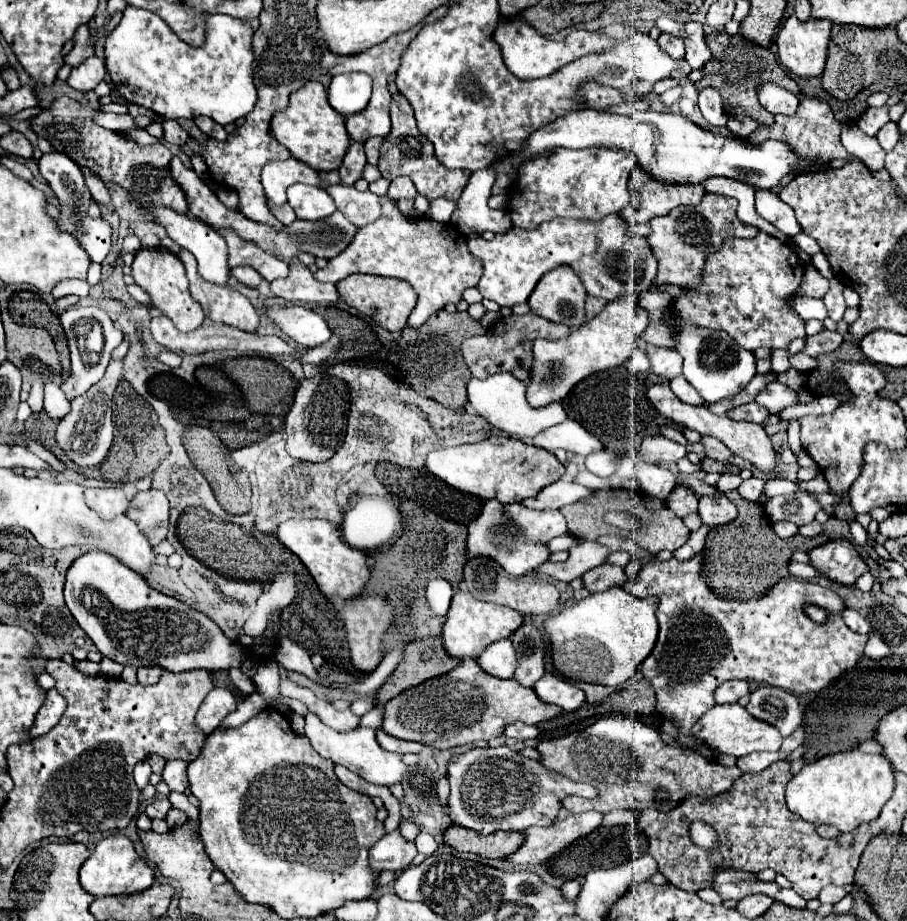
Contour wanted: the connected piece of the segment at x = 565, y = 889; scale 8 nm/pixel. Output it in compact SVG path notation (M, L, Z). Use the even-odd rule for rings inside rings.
M566 881L566 883L560 887L560 891L562 891L562 897L564 897L564 899L574 901L576 895L580 893L580 883L578 883L578 881Z

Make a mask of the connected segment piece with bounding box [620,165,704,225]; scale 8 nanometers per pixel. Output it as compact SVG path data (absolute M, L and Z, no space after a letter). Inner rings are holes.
M636 165L630 173L630 193L632 199L620 215L628 225L636 225L648 223L660 215L668 215L670 209L678 205L698 205L704 195L704 187L692 183L658 183Z

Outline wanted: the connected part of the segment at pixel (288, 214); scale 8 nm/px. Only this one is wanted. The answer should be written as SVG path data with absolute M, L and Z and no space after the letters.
M284 203L282 207L272 207L272 205L270 205L270 209L272 209L274 217L276 217L282 225L290 225L290 223L296 219L296 215L294 215L294 211L292 211L292 207L290 207L288 203Z

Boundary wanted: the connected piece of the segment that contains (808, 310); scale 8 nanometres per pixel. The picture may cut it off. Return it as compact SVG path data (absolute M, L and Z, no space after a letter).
M796 297L796 303L794 303L794 309L796 313L808 321L808 319L820 319L824 321L828 317L828 311L826 311L826 305L822 299L810 299L810 297Z

